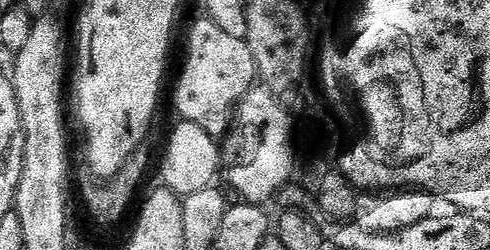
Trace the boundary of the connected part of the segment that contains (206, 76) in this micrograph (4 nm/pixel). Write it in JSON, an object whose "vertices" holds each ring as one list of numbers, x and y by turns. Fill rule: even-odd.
{"vertices":[[207,18,189,32,189,41,185,44,185,65,181,68,181,77,177,80,177,112,187,124,207,130,214,138,224,137,229,130,231,113,237,103,249,93,258,79,257,63,245,40,228,36,215,22]]}

